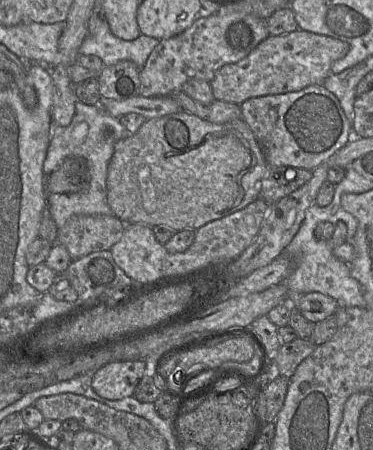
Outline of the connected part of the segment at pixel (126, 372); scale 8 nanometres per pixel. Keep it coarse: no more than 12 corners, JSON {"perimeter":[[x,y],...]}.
{"perimeter":[[144,360],[111,362],[92,375],[107,400],[131,397]]}

